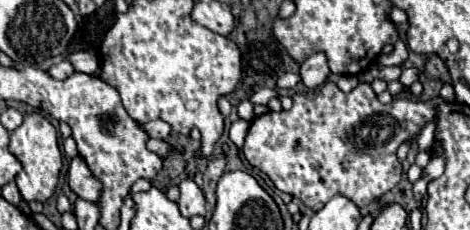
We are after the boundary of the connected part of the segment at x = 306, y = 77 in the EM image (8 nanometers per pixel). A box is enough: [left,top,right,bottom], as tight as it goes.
[299,53,329,89]

